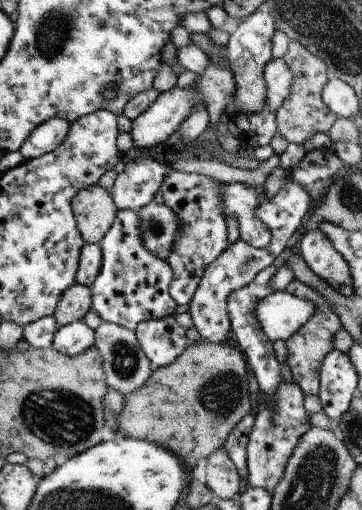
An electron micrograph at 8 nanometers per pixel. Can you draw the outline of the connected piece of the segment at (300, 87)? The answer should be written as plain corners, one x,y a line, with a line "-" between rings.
296,40
289,42
287,53
282,58
293,72
293,82
291,82
289,98
277,111
276,128
289,143
304,145
315,132
328,134
338,119
337,114
323,102
322,98
323,87
331,77
325,61
311,54
310,50

